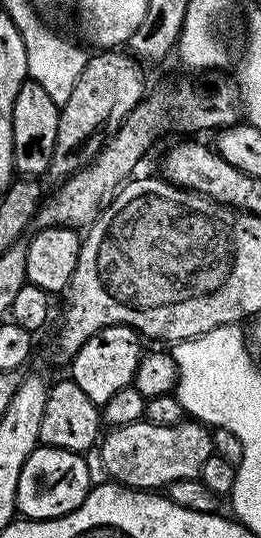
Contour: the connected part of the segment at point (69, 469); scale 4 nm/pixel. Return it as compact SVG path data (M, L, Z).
M41 445L31 451L27 463L23 463L23 471L19 471L17 513L31 521L66 517L80 507L83 499L87 499L90 488L87 463L82 454Z

